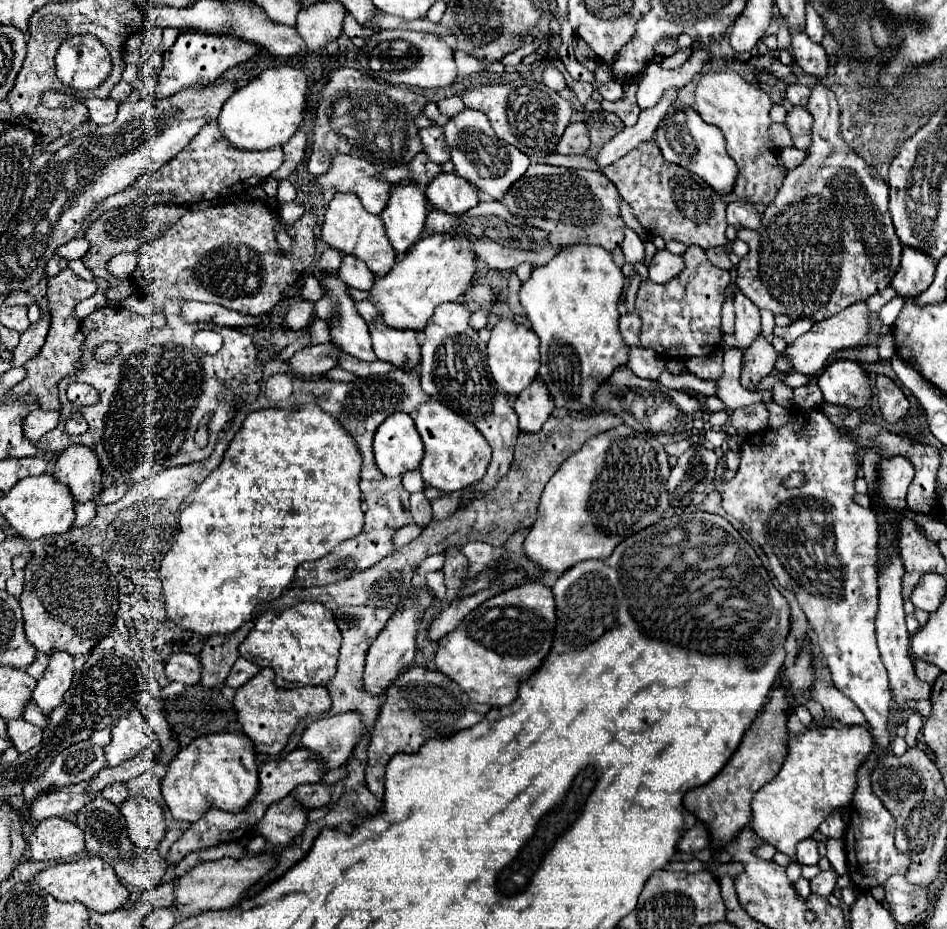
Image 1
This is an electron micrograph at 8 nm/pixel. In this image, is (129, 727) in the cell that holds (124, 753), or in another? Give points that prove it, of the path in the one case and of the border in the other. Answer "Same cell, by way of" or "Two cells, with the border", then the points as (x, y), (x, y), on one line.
Same cell, by way of (120, 738)

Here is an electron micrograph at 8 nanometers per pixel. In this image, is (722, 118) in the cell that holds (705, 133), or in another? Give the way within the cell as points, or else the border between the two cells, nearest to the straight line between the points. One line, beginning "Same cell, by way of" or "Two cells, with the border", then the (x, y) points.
Two cells, with the border (692, 108), (699, 113), (699, 116), (707, 124), (716, 126), (723, 133), (727, 152), (738, 166), (738, 178), (734, 185), (734, 192)

